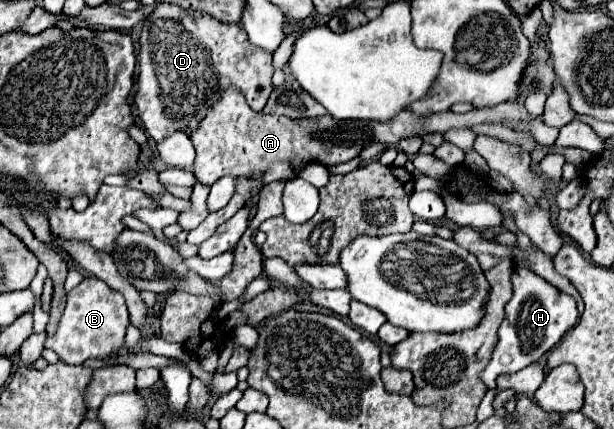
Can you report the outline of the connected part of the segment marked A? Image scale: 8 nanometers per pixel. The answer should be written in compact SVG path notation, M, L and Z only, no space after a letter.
M229 86L221 94L221 98L207 110L203 120L199 122L197 130L191 134L193 146L197 150L195 156L195 176L199 182L211 186L223 176L249 176L259 178L265 184L277 182L277 180L291 180L299 174L299 170L309 162L321 162L321 164L339 164L347 162L359 152L369 146L371 142L381 144L397 144L403 138L415 136L417 132L445 132L451 128L469 128L483 122L497 122L501 120L525 120L531 116L527 114L523 104L517 102L505 102L497 104L493 108L473 108L467 114L455 114L455 112L439 112L431 114L425 120L415 118L413 114L397 114L393 122L357 122L357 120L335 120L333 116L325 114L319 118L303 118L303 120L291 120L287 116L267 116L263 112L253 112L249 104L245 102L243 94Z

